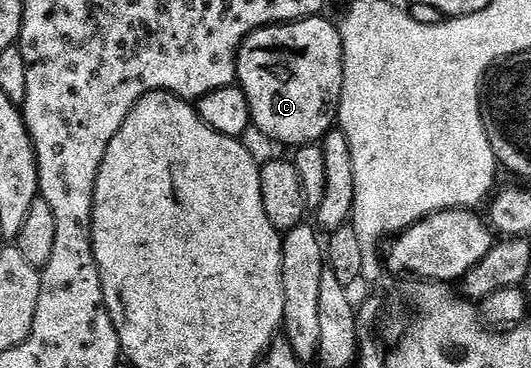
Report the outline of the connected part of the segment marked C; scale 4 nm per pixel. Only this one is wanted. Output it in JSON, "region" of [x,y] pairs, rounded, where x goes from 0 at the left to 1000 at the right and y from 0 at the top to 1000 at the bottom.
{"region":[[[614,43],[492,71],[448,130],[446,231],[467,261],[471,329],[533,399],[605,389],[631,340],[644,258],[644,84]]]}

